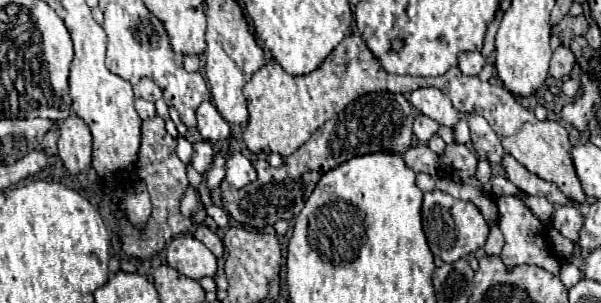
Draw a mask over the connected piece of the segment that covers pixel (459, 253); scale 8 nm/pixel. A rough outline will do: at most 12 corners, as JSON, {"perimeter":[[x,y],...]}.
{"perimeter":[[424,193],[422,225],[444,263],[484,247],[474,203]]}

